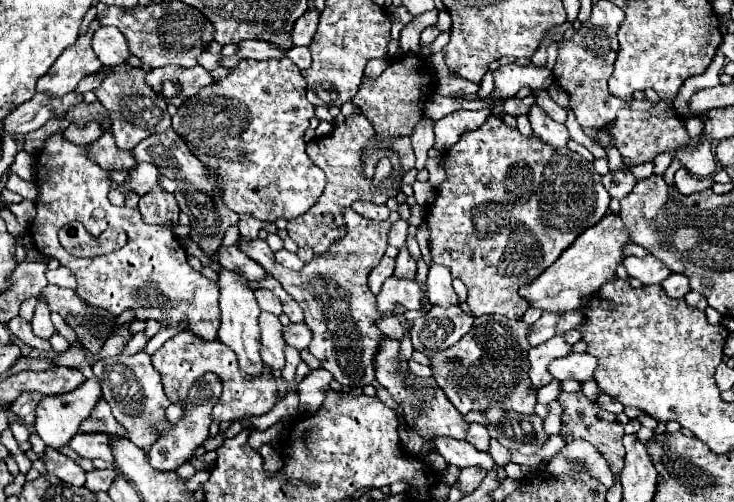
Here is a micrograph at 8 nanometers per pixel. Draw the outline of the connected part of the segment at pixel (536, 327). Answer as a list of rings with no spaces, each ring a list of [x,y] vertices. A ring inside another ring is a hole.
[[[542,312],[542,316],[532,324],[532,332],[528,336],[530,344],[536,346],[536,344],[542,344],[548,338],[556,336],[556,326],[562,316],[564,316],[564,312]]]

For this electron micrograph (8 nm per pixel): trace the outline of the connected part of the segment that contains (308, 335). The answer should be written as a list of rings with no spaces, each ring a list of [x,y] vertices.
[[[290,324],[288,328],[282,328],[282,334],[286,342],[298,350],[308,348],[308,344],[312,342],[312,332],[308,330],[306,324]]]

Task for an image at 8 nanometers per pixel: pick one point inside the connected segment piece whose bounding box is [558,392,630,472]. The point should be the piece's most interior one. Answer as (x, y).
(580, 419)

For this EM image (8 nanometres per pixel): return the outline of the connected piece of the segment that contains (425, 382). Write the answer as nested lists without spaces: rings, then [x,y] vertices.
[[[396,340],[384,342],[384,348],[380,348],[380,356],[376,356],[376,380],[392,394],[396,404],[404,410],[410,428],[418,430],[420,436],[426,440],[432,440],[438,434],[446,434],[456,440],[466,440],[468,422],[464,420],[464,416],[456,412],[444,392],[440,392],[440,386],[436,382],[432,382],[430,378],[420,378],[408,370],[406,360],[398,356],[398,348],[400,342]]]

